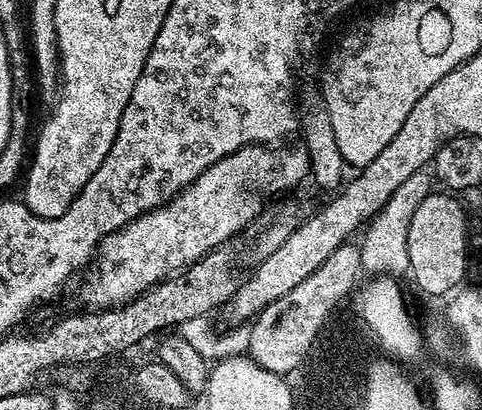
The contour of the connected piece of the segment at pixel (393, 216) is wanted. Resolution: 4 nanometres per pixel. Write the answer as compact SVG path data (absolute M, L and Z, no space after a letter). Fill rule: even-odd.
M426 170L413 173L409 181L401 181L401 185L397 185L393 197L389 197L389 201L385 201L383 208L376 212L374 218L366 224L367 233L358 248L360 265L368 276L400 277L399 275L406 276L410 272L407 248L409 221L413 221L413 213L417 213L417 205L421 205L421 201L425 201L425 197L432 194L431 183L433 184L432 176Z

